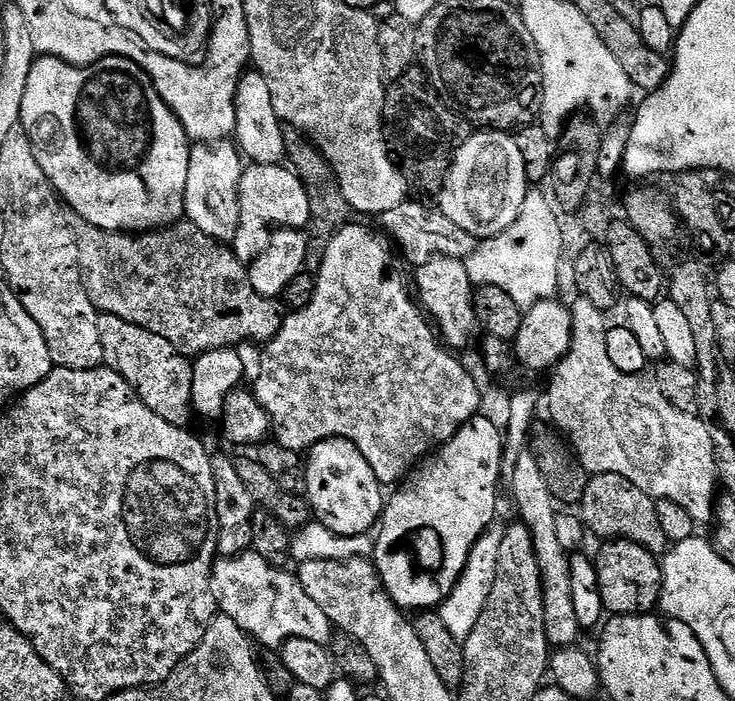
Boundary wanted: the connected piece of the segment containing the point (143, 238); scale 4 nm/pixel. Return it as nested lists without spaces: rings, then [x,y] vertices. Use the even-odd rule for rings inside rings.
[[[80,222],[75,225],[75,229],[82,282],[86,286],[86,294],[90,298],[92,305],[96,307],[97,312],[105,316],[117,316],[134,326],[142,326],[142,330],[150,330],[154,334],[166,338],[166,342],[170,342],[170,346],[174,346],[189,358],[195,358],[204,352],[218,350],[219,348],[236,348],[237,345],[248,341],[255,341],[260,346],[267,345],[268,341],[274,339],[278,334],[278,330],[284,325],[284,316],[282,311],[280,312],[281,305],[275,299],[258,294],[258,290],[254,290],[254,286],[250,286],[249,265],[243,264],[227,243],[210,238],[210,234],[202,234],[202,230],[198,230],[198,226],[187,222],[177,222],[159,230],[133,234],[131,232],[102,230],[93,224]]]

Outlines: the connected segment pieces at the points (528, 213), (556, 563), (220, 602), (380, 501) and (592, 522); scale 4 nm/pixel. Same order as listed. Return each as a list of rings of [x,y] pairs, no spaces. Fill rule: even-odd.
[[[540,190],[529,191],[514,226],[477,243],[474,254],[463,260],[466,274],[470,274],[473,285],[496,286],[510,294],[523,310],[557,295],[556,291],[560,288],[560,259],[564,256],[564,232],[556,217],[557,209],[549,200]]]
[[[531,451],[520,456],[516,464],[514,482],[510,492],[518,504],[519,519],[527,526],[534,538],[535,557],[543,582],[543,626],[549,645],[554,648],[571,647],[578,641],[582,629],[576,617],[572,602],[572,582],[570,554],[559,544],[557,518],[558,506],[544,479],[540,466]]]
[[[251,550],[240,556],[217,559],[212,569],[212,588],[219,611],[238,622],[241,630],[248,633],[257,645],[272,648],[268,650],[279,650],[287,640],[294,638],[331,645],[334,629],[330,618],[326,618],[310,594],[302,590],[299,575],[292,573],[291,576],[290,573],[270,566],[266,558]]]
[[[323,440],[307,453],[308,494],[315,519],[339,536],[363,536],[371,533],[381,519],[386,503],[385,493],[370,470],[370,462],[358,446],[349,440]]]
[[[622,474],[592,476],[586,486],[585,497],[578,505],[578,515],[589,533],[597,532],[598,535],[604,536],[600,538],[605,541],[629,540],[657,558],[663,557],[670,547],[670,541],[658,522],[656,501],[638,490],[634,482],[622,478]]]

